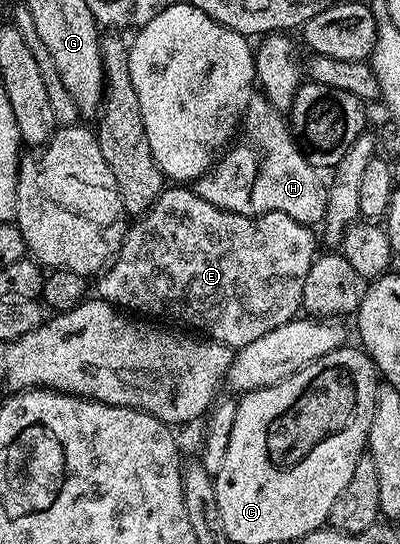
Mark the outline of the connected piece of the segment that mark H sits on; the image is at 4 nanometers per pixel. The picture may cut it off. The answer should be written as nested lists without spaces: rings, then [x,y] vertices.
[[[256,92],[244,109],[242,129],[238,137],[227,147],[226,153],[211,170],[195,179],[194,189],[198,196],[202,196],[202,200],[235,214],[255,216],[270,212],[286,212],[303,226],[315,227],[323,223],[328,195],[325,179],[320,179],[320,174],[321,171],[304,157],[304,152],[300,149],[285,115],[276,110],[274,104],[270,104],[270,100],[265,98],[263,93]]]

